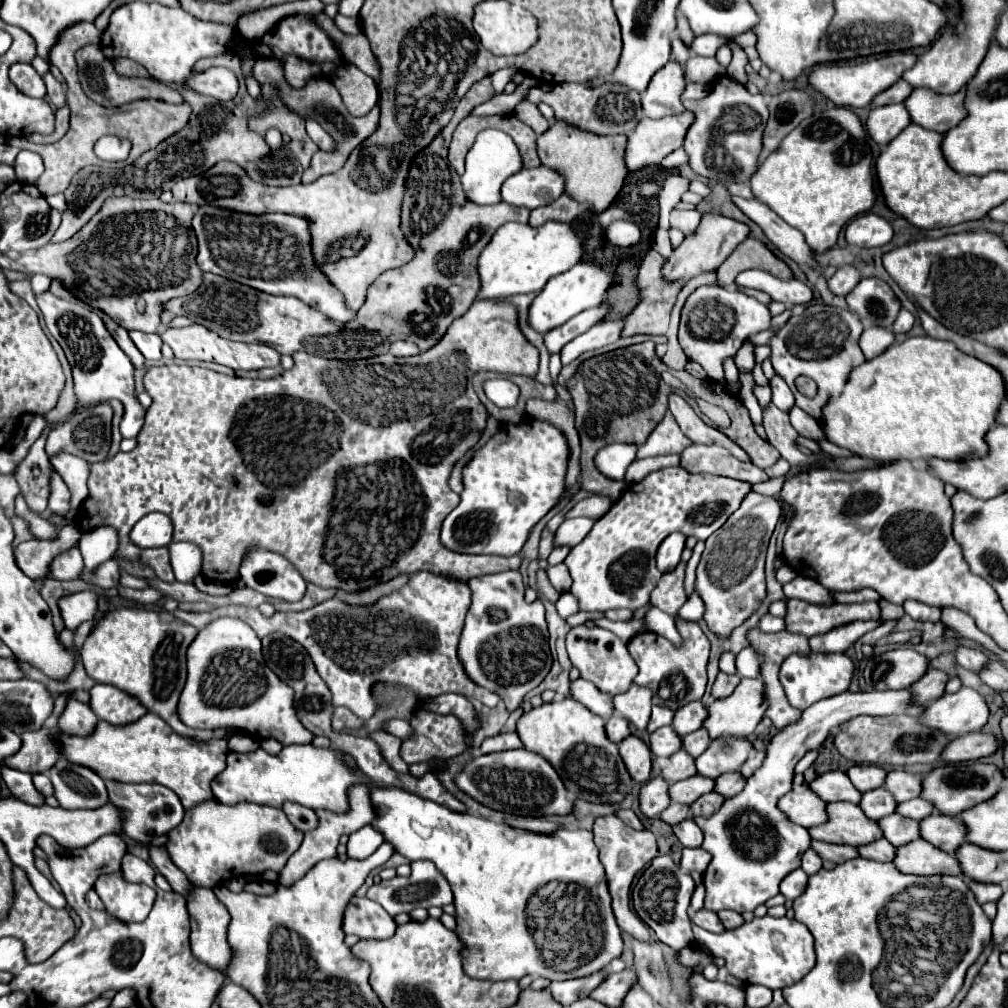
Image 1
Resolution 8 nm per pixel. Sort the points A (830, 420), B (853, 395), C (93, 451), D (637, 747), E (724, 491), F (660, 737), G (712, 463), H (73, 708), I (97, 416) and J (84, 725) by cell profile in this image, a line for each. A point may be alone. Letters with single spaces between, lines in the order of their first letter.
A B
C I
D
E
F
G
H J

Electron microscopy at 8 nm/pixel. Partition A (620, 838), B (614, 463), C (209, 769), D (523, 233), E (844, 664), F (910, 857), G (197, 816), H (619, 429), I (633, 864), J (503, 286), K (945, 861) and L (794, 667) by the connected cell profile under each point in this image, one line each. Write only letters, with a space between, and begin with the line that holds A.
A I
B
C
D J
E L
F K
G
H

